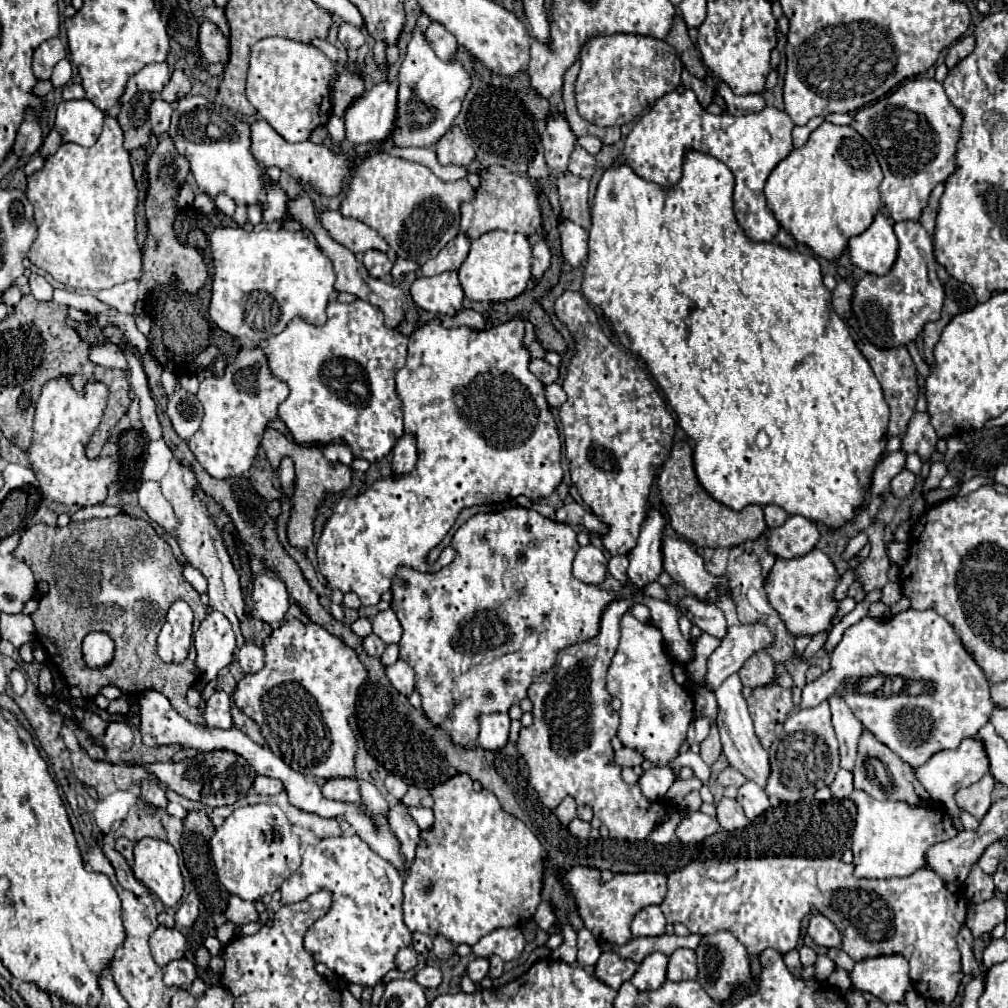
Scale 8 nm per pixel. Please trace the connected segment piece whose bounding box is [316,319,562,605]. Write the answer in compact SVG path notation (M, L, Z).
M432 319L426 323L422 329L414 331L410 335L408 343L408 359L406 365L398 371L396 375L396 389L398 397L402 401L402 413L404 413L404 431L414 431L416 441L418 441L418 463L412 473L406 473L402 477L388 477L388 479L378 479L358 497L340 497L332 505L332 515L324 523L322 535L316 545L316 561L318 561L318 571L320 575L328 581L330 589L340 589L342 593L356 593L362 601L362 605L378 605L382 599L382 593L390 591L394 573L398 567L412 567L414 571L420 573L438 573L442 567L448 565L448 559L438 559L434 565L428 565L424 559L430 549L434 549L446 533L452 529L456 523L456 517L460 515L462 509L472 507L472 505L488 505L490 503L504 503L510 499L516 499L520 495L528 499L548 499L556 487L562 483L562 465L560 465L560 439L558 439L558 429L556 421L546 405L544 399L544 385L528 371L530 363L530 353L522 347L524 339L524 323L522 319L510 319L498 327L492 327L488 331L474 331L470 327L456 327L456 329L444 329L438 319Z

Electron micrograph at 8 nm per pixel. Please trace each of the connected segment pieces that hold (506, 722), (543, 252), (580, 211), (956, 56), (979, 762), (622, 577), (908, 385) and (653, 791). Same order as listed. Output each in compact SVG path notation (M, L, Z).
M482 713L478 717L480 733L478 733L478 745L496 751L506 745L508 731L510 731L510 717L506 713Z
M542 237L534 245L534 259L532 259L532 277L534 277L534 281L538 281L544 275L548 265L550 265L550 247L548 247L546 237Z
M566 173L566 179L556 179L556 189L560 195L562 215L580 227L590 227L590 209L588 209L588 181Z
M966 35L962 37L960 41L956 41L950 49L948 49L948 55L946 55L946 67L952 69L958 61L962 61L966 55L970 55L974 49L974 37L972 35Z
M964 739L958 749L946 749L942 753L934 753L934 757L930 757L930 761L926 761L926 765L920 765L918 769L914 769L914 773L916 773L918 781L922 783L922 787L928 791L928 795L932 797L932 801L942 805L956 819L956 827L962 829L962 823L958 819L960 809L954 801L954 795L956 795L958 789L980 781L982 775L988 773L988 757L986 757L984 747L982 747L980 741Z
M612 557L610 563L608 563L608 571L620 583L626 581L626 569L628 569L628 557Z
M862 341L862 353L866 361L870 363L876 379L880 381L884 389L884 399L890 407L890 421L888 421L888 435L904 435L910 417L914 415L916 399L918 399L918 387L916 387L916 365L908 353L906 347L898 349L876 349L868 341Z
M654 767L648 769L642 777L640 777L640 789L642 793L650 799L650 801L658 801L662 799L668 789L672 787L672 783L676 781L676 775L670 767Z

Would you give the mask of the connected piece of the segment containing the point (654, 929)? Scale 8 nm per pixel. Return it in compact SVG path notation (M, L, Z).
M650 905L636 913L630 929L632 929L634 937L654 937L654 935L664 933L664 925L666 925L666 919L664 919L660 907Z

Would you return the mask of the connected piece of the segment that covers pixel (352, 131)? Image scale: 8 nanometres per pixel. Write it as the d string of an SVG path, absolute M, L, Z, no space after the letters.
M390 81L378 83L356 99L344 117L346 139L354 145L382 143L392 137L398 119L398 87Z

